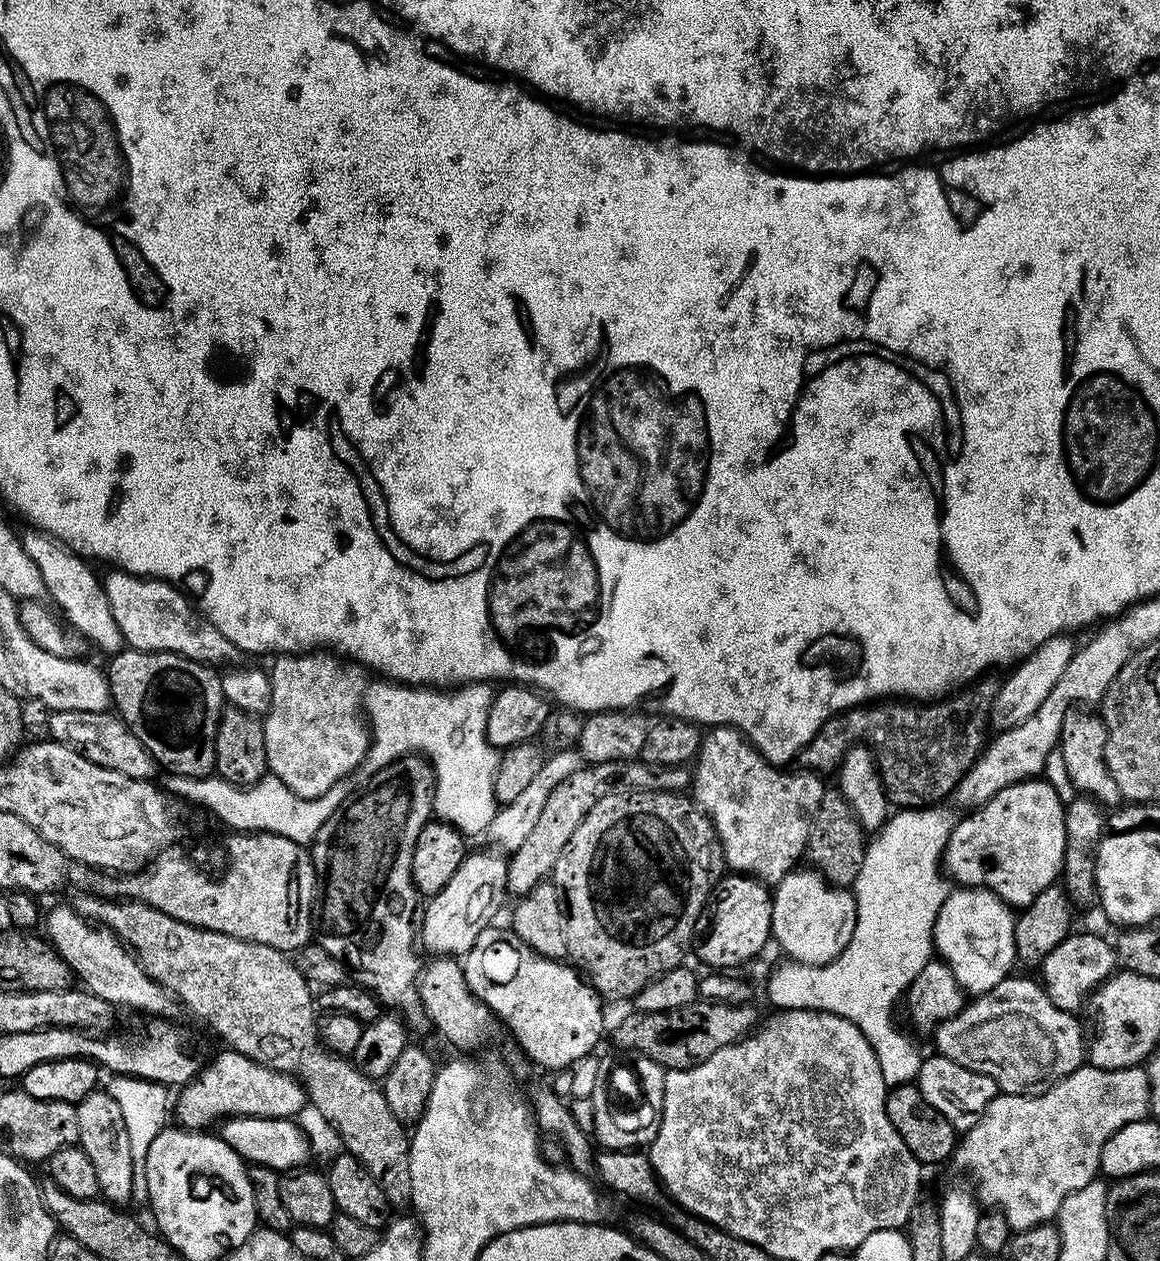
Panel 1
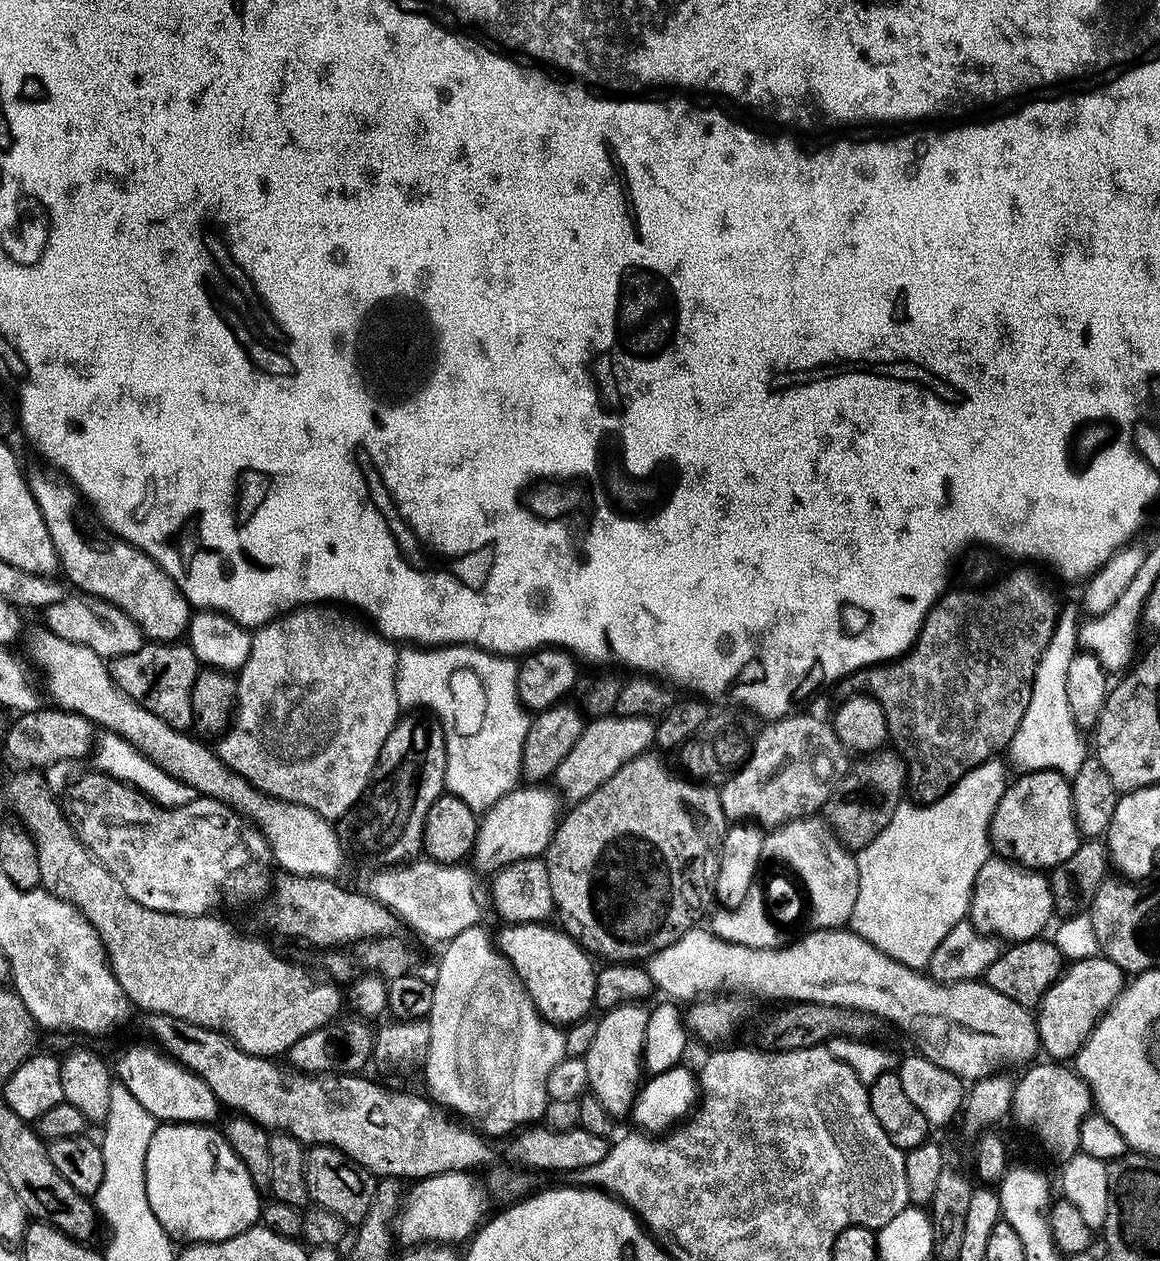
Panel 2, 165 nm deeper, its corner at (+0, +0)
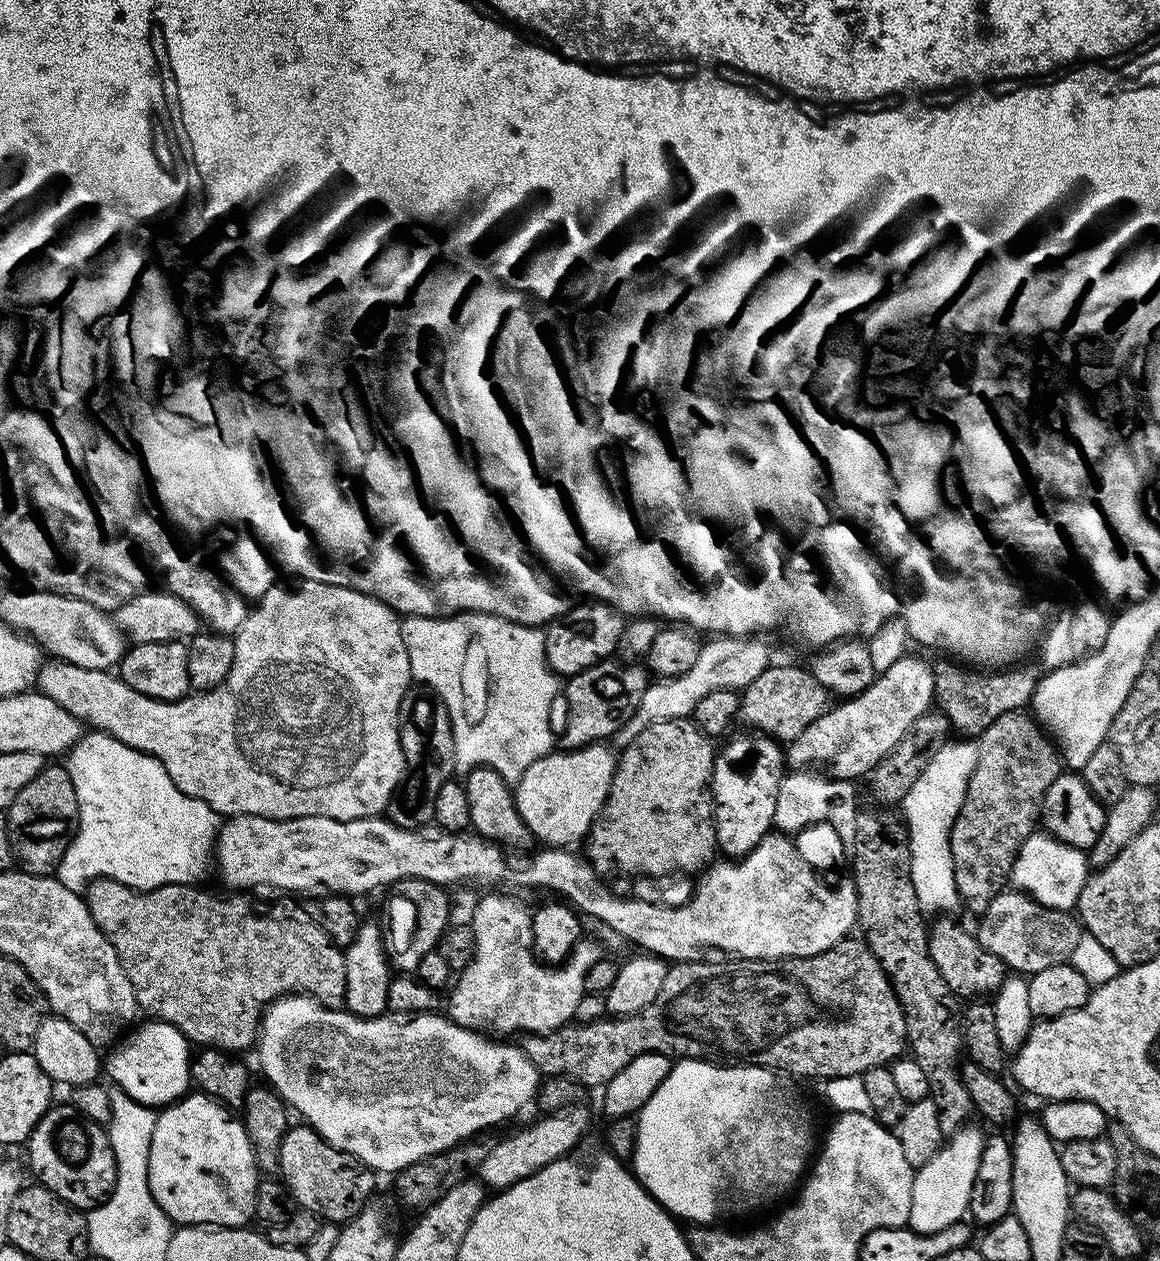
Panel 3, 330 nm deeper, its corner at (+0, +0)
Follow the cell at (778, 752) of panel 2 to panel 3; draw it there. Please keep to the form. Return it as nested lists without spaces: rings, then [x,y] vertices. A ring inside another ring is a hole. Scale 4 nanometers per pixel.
[[[905,654],[901,660],[894,662],[894,666],[890,666],[890,670],[879,673],[876,681],[865,692],[833,703],[828,711],[810,722],[810,726],[806,726],[806,730],[802,730],[798,738],[787,741],[787,763],[796,770],[808,770],[813,766],[829,764],[837,780],[856,782],[859,776],[867,777],[872,768],[878,766],[878,762],[882,762],[882,758],[886,758],[886,754],[890,754],[890,750],[894,750],[898,742],[902,742],[902,734],[906,734],[906,730],[910,730],[910,726],[914,726],[914,722],[918,722],[918,718],[922,718],[933,707],[935,689],[936,681],[930,664],[928,668],[926,661],[919,660],[912,654]]]

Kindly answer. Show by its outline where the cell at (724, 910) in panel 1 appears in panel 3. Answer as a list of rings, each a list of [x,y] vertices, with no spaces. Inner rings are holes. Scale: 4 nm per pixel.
[[[744,730],[741,731],[741,733],[741,736],[734,737],[724,749],[721,747],[719,751],[717,751],[714,770],[712,771],[712,803],[716,814],[716,846],[717,849],[728,858],[748,856],[750,850],[754,850],[754,846],[758,846],[758,842],[762,842],[762,838],[773,831],[774,806],[778,803],[778,786],[780,785],[780,779],[786,774],[786,752],[777,741],[773,740],[771,736],[766,736],[763,732],[757,732],[755,730]]]

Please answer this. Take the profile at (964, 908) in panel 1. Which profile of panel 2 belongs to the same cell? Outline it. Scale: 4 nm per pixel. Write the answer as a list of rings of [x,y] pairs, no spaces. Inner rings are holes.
[[[989,858],[982,870],[978,870],[970,909],[970,922],[978,931],[1004,942],[1035,940],[1048,923],[1053,923],[1052,916],[1052,886],[1047,875],[1036,870],[1025,870],[1010,860],[999,858]]]

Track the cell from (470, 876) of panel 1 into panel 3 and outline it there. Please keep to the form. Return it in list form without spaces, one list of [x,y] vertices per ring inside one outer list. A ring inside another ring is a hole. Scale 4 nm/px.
[[[601,742],[584,748],[553,750],[538,758],[538,762],[534,762],[534,766],[530,766],[530,770],[515,781],[518,814],[522,814],[522,822],[539,843],[541,840],[541,845],[568,848],[587,837],[596,815],[608,801],[610,782],[616,773],[618,756],[608,746]]]

